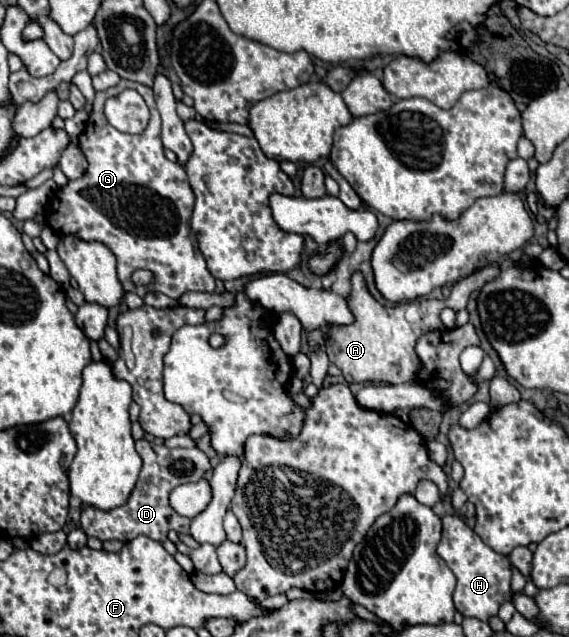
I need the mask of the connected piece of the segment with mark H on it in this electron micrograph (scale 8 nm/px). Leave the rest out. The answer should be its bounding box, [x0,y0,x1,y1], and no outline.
[437,515,511,621]

